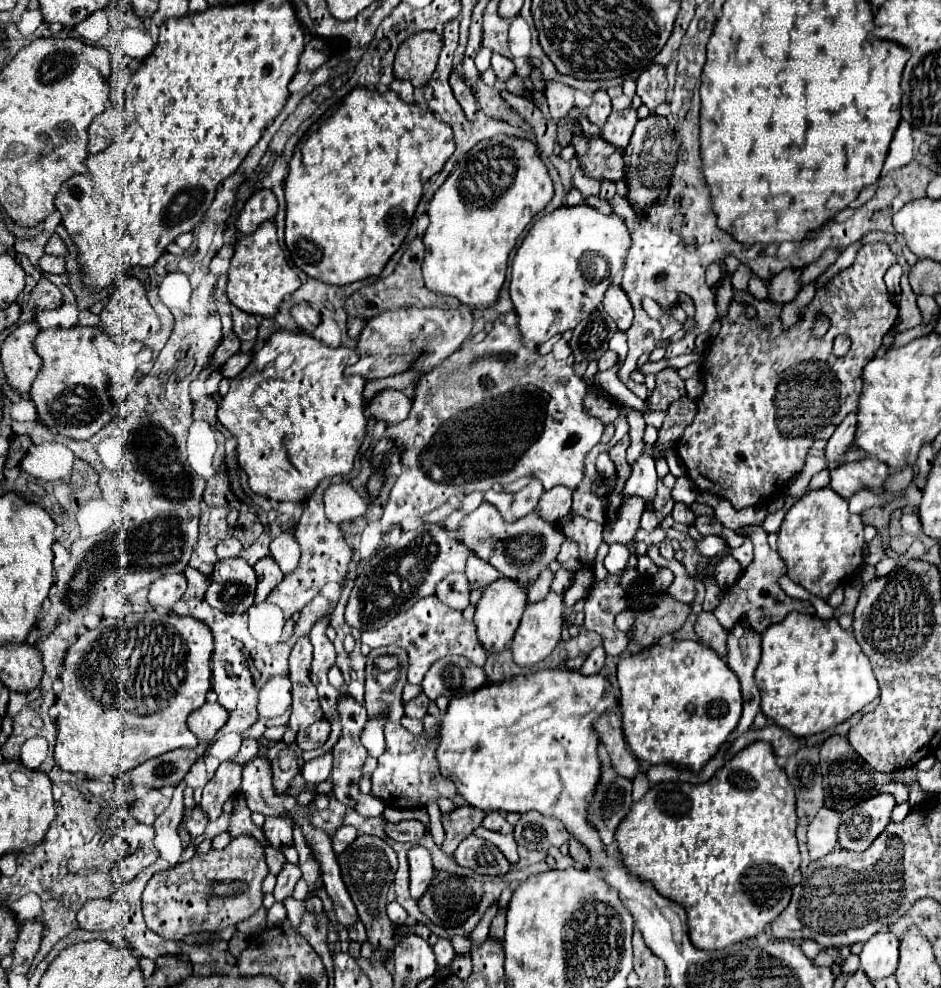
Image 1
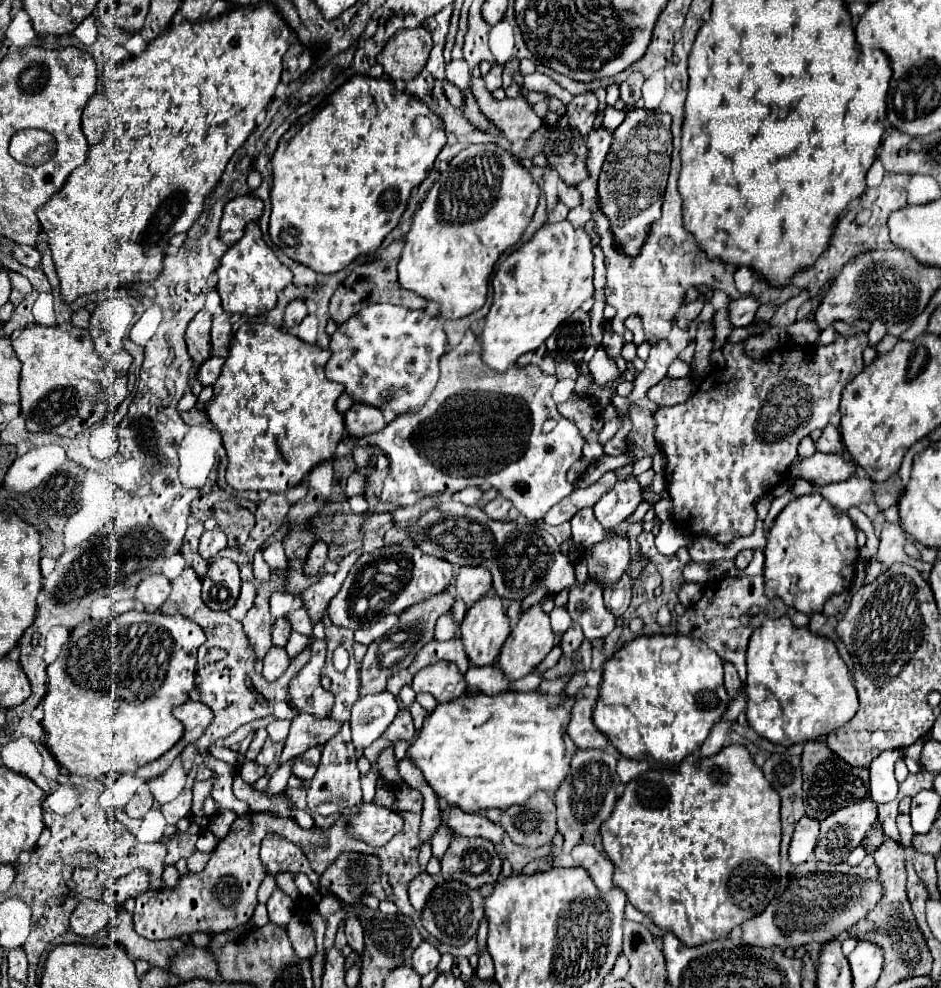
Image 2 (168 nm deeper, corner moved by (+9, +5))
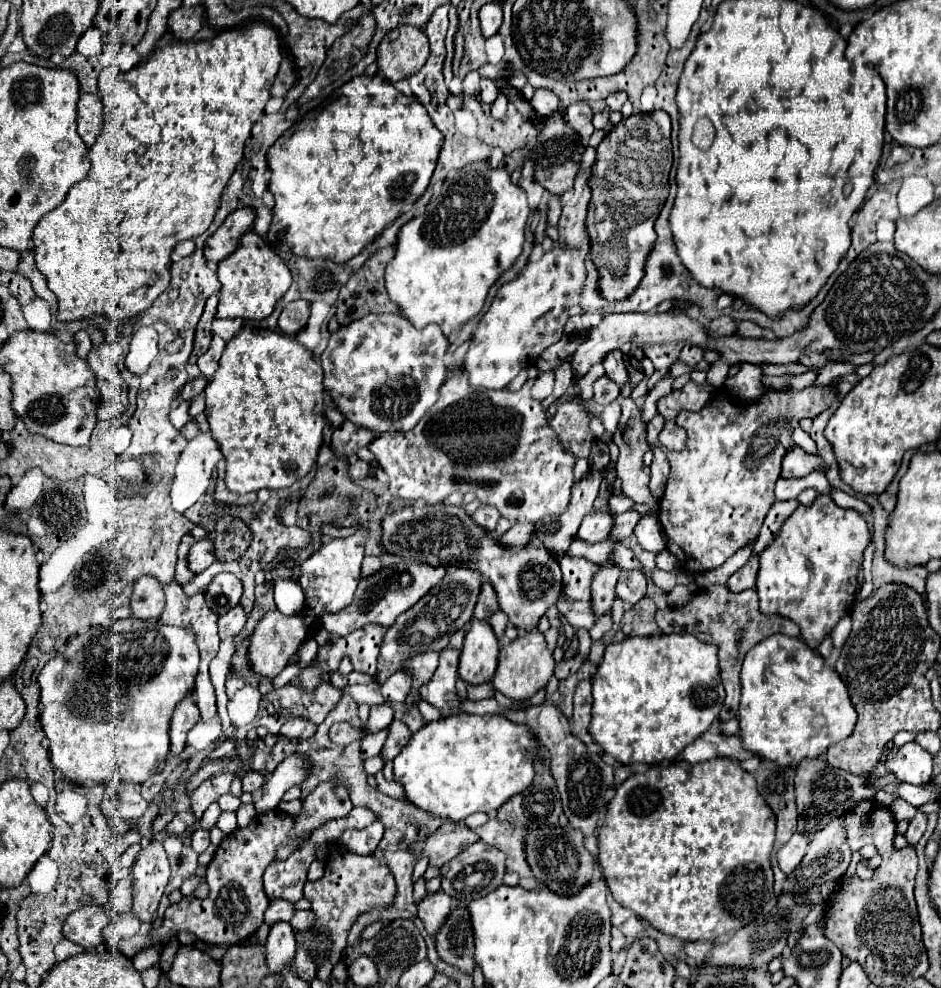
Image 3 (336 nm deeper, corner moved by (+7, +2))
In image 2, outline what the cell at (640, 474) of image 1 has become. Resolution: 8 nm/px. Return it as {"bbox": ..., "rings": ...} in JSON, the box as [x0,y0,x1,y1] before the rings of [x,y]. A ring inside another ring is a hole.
{"bbox":[595,476,643,528],"rings":[[[635,476],[619,480],[611,492],[607,492],[595,506],[595,518],[603,528],[613,528],[627,520],[643,500],[643,488]]]}

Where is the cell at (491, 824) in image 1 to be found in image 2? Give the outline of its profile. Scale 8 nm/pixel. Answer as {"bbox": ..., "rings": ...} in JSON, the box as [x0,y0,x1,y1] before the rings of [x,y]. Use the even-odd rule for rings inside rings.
{"bbox":[447,808,505,844],"rings":[[[453,808],[447,816],[447,824],[453,828],[455,836],[481,836],[491,840],[493,844],[499,844],[505,830],[491,822],[487,816],[483,814],[467,814],[461,812],[459,808]]]}

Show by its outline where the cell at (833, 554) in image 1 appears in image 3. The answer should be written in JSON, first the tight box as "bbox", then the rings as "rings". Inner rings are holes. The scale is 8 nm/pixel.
{"bbox":[755,495,871,649],"rings":[[[817,495],[813,505],[809,507],[799,505],[781,527],[781,533],[775,537],[775,541],[759,555],[759,573],[755,583],[759,595],[759,609],[765,615],[775,613],[797,623],[807,647],[817,649],[821,641],[833,631],[837,621],[851,613],[851,605],[855,601],[857,591],[857,571],[863,563],[863,551],[869,541],[871,533],[865,523],[865,517],[859,517],[859,513],[853,509],[837,507],[829,495]]]}

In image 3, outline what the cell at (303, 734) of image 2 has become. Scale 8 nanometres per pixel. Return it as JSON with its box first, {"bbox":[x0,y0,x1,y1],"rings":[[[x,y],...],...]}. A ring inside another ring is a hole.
{"bbox":[331,723,365,745],"rings":[[[335,723],[331,727],[331,741],[339,743],[339,745],[347,745],[353,741],[361,741],[365,737],[365,729],[363,727],[353,727],[349,723]]]}

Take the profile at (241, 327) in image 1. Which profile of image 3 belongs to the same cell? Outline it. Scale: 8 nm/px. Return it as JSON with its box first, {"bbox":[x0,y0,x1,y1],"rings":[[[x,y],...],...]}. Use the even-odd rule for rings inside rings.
{"bbox":[197,337,225,379],"rings":[[[213,337],[213,343],[211,343],[209,351],[203,353],[203,355],[197,359],[197,367],[199,367],[199,371],[201,371],[201,375],[203,375],[205,379],[211,379],[213,373],[217,371],[223,349],[225,349],[225,341],[223,341],[221,337]]]}

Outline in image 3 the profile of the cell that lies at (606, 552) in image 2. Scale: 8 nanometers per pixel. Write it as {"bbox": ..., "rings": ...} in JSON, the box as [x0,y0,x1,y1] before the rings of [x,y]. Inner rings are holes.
{"bbox":[591,563,619,617],"rings":[[[607,563],[603,565],[593,579],[591,585],[591,609],[595,611],[595,617],[605,615],[607,611],[611,611],[611,605],[615,601],[615,583],[619,577],[619,567]]]}

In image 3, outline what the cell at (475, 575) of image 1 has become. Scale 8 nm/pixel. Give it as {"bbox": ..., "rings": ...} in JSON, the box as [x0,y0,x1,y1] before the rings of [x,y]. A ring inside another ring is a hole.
{"bbox":[473,581,499,621],"rings":[[[483,581],[481,595],[479,595],[479,601],[477,601],[477,605],[475,605],[473,619],[485,621],[485,619],[487,619],[489,615],[493,615],[497,609],[499,609],[499,601],[495,599],[495,589],[491,587],[489,581]]]}

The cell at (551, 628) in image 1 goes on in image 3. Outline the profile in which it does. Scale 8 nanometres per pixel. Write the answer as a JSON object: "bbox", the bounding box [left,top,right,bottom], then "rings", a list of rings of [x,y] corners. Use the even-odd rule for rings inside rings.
{"bbox":[493,629,555,699],"rings":[[[533,629],[533,631],[527,631],[525,637],[517,637],[509,645],[501,647],[499,665],[493,677],[493,687],[509,699],[531,699],[539,689],[547,687],[553,675],[553,667],[555,667],[555,661],[551,651],[547,651],[543,633],[539,629]]]}

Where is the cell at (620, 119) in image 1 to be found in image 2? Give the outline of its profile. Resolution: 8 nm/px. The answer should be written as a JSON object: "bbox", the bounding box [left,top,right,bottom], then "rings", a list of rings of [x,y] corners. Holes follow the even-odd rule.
{"bbox":[587,122,613,178],"rings":[[[603,122],[587,134],[587,148],[589,148],[587,168],[589,168],[589,172],[591,172],[591,178],[597,178],[597,176],[599,176],[601,164],[603,164],[605,156],[609,154],[611,142],[613,142],[613,132],[607,130],[607,128],[603,126]]]}

